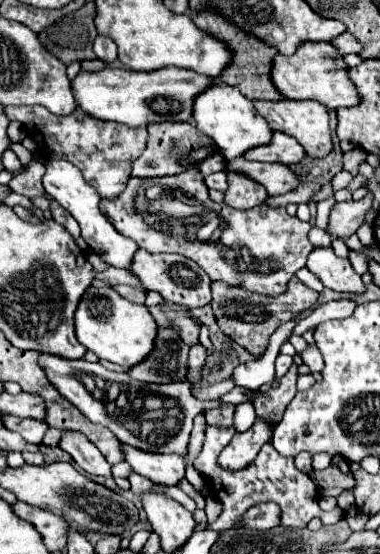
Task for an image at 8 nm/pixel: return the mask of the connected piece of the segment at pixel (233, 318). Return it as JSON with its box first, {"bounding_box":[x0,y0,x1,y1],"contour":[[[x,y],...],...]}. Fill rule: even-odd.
{"bounding_box":[211,276,319,358],"contour":[[[293,276],[289,280],[287,292],[271,298],[271,296],[261,296],[255,292],[249,292],[245,288],[237,288],[231,284],[225,284],[221,280],[211,282],[211,290],[213,290],[213,300],[211,300],[211,308],[215,312],[217,324],[221,328],[221,332],[233,340],[237,340],[237,344],[241,344],[241,348],[245,348],[253,358],[261,358],[269,346],[269,336],[287,320],[297,318],[301,312],[309,310],[319,294],[311,288],[307,288],[297,276]]]}

